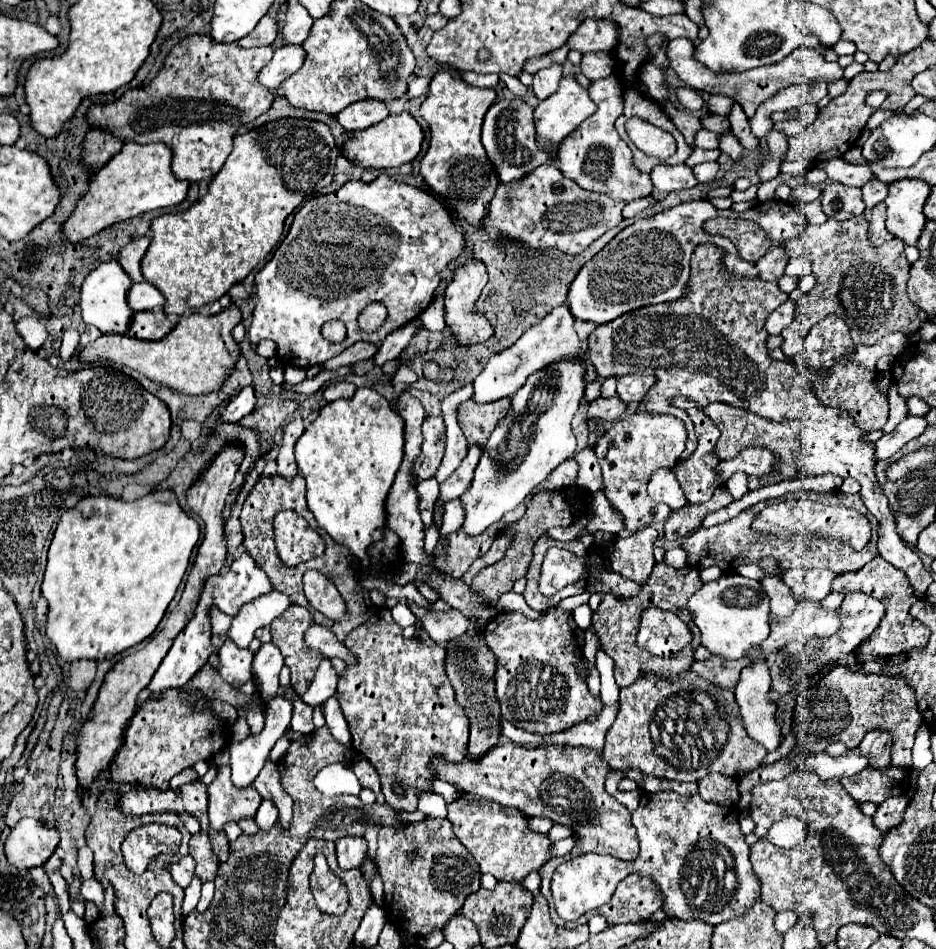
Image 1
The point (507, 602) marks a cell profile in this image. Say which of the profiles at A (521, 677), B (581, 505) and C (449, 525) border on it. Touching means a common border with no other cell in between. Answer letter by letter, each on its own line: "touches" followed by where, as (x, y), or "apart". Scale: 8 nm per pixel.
A: touches (524, 614)
B: touches (501, 595)
C: apart

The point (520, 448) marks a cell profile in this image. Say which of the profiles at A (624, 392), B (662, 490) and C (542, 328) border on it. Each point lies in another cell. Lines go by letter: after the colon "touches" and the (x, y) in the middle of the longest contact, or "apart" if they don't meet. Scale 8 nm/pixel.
A: apart
B: apart
C: touches (552, 363)

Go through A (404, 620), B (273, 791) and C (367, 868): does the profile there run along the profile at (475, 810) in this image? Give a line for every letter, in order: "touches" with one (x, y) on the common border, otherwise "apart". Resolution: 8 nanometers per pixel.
A: apart
B: apart
C: apart

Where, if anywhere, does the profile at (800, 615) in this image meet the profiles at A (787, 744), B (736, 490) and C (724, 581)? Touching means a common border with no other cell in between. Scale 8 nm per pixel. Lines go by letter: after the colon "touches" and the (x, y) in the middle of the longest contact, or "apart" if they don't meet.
A: apart
B: apart
C: touches (765, 638)

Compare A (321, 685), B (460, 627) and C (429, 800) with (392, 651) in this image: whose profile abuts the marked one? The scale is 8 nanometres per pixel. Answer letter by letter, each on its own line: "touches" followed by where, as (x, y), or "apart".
A: touches (336, 683)
B: touches (432, 639)
C: touches (417, 796)

